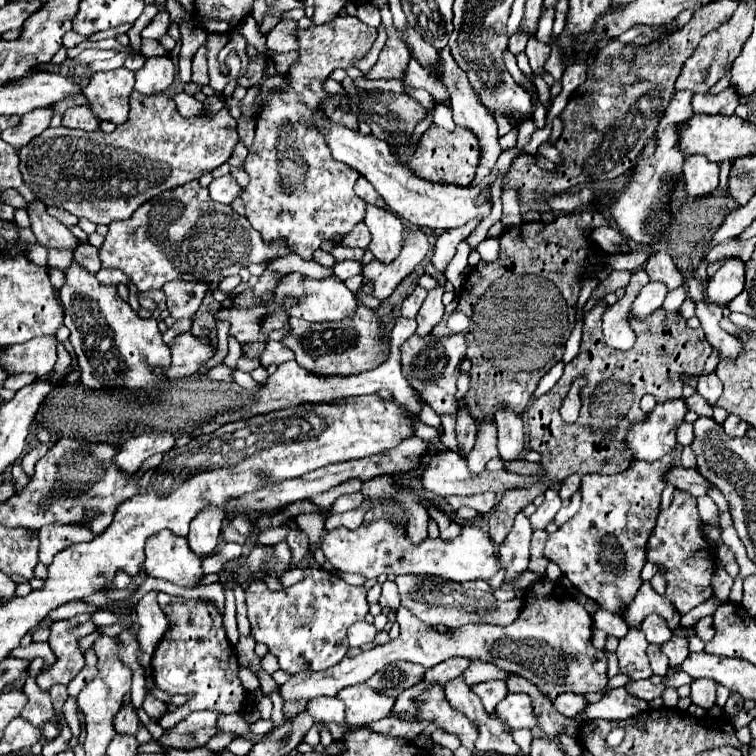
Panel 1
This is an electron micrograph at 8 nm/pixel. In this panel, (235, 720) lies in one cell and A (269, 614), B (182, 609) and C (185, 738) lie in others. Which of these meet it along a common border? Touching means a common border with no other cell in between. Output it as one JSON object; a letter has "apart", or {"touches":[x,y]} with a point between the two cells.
{"A":"apart","B":{"touches":[230,713]},"C":{"touches":[216,723]}}

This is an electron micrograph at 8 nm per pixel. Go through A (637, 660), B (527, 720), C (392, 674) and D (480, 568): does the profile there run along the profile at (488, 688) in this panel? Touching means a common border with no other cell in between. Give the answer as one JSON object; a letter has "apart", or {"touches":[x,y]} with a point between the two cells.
{"A":"apart","B":{"touches":[500,701]},"C":"apart","D":"apart"}

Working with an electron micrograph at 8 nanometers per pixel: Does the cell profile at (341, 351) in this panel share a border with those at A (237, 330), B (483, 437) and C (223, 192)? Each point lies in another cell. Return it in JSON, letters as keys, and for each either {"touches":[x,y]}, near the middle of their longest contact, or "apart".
{"A":{"touches":[286,334]},"B":"apart","C":"apart"}

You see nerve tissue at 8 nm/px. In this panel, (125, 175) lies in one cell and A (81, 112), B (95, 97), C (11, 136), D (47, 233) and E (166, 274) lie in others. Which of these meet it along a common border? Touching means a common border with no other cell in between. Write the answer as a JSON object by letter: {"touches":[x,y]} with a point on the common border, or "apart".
{"A":{"touches":[79,128]},"B":{"touches":[128,110]},"C":{"touches":[33,138]},"D":{"touches":[42,202]},"E":{"touches":[150,199]}}

